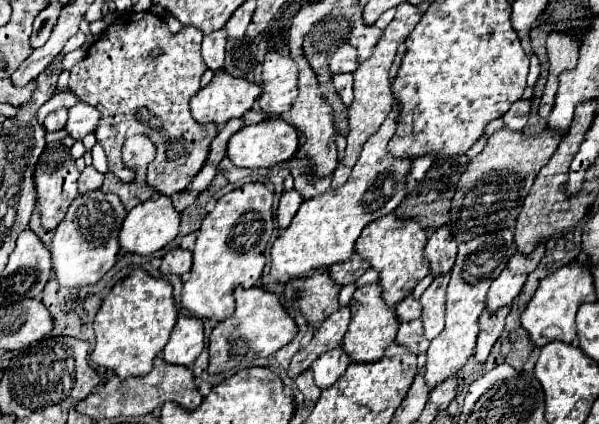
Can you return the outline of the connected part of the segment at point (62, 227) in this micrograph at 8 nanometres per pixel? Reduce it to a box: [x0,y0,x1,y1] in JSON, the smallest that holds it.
[51,190,127,288]

